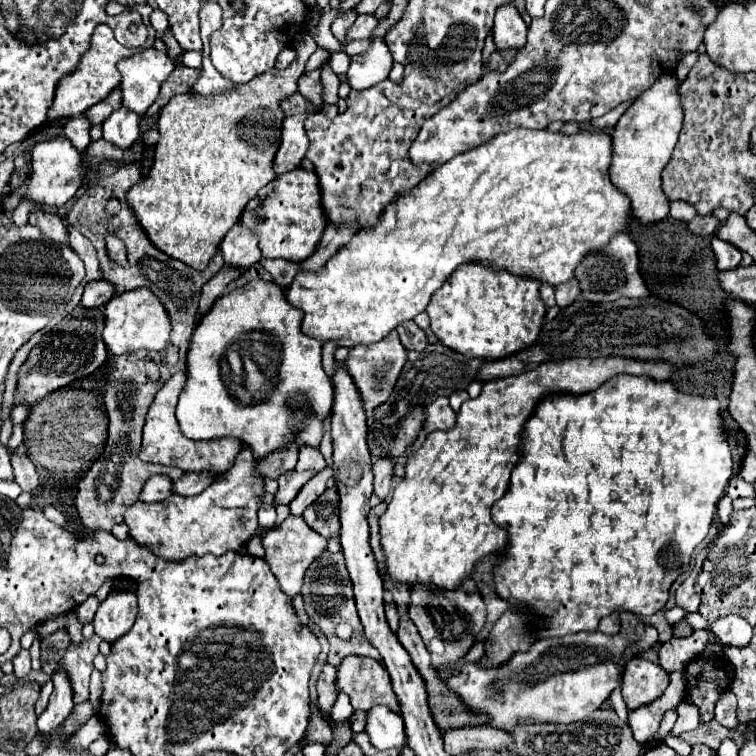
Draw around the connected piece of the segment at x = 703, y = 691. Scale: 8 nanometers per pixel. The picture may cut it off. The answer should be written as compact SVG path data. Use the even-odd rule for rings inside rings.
M696 655L686 665L686 679L686 697L698 705L702 723L710 721L714 717L714 705L720 691L728 689L730 685L722 669L722 659L704 659L702 655Z

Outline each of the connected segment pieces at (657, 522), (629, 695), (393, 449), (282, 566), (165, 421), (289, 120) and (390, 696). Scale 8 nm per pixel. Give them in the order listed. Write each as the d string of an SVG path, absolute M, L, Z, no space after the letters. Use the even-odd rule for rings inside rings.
M614 375L604 381L598 389L588 393L546 393L530 419L524 423L518 445L518 463L512 469L510 487L506 495L494 503L492 519L500 519L502 527L508 527L510 543L502 553L502 561L494 569L496 593L512 603L530 603L538 615L546 613L546 631L542 637L564 637L578 631L596 629L598 621L612 611L632 611L640 615L654 615L668 601L670 585L690 567L694 547L708 535L710 523L716 513L716 505L726 491L726 485L734 473L734 463L728 447L728 429L724 417L720 413L720 403L714 397L704 395L684 395L680 393L672 381L654 381L648 375Z
M634 657L632 661L626 663L622 697L630 711L658 699L658 695L662 695L666 687L668 687L668 673L660 665L640 657Z
M432 343L432 345L426 345L424 351L416 353L416 351L410 351L408 353L408 359L406 359L406 365L394 385L394 391L390 393L388 401L378 405L370 417L368 417L368 447L370 447L370 453L374 457L396 457L396 455L402 455L406 451L406 447L416 439L416 435L420 433L422 429L422 423L426 419L426 407L442 397L442 395L450 395L454 391L462 391L466 389L470 383L474 383L478 379L478 373L480 369L486 365L486 359L474 359L474 357L466 357L458 351L452 351L448 347L444 347L442 343Z
M288 515L278 527L272 527L264 533L262 547L266 551L266 555L264 555L266 563L270 565L272 573L278 577L282 591L292 601L300 593L302 579L304 579L308 565L326 549L326 539L322 535L318 535L314 529L310 529L306 525L306 521L302 519L302 515Z
M180 371L172 375L164 387L158 391L154 403L148 409L146 425L144 425L144 439L140 447L140 459L146 463L160 463L160 465L172 465L178 467L186 473L190 471L214 471L220 475L222 471L228 471L234 465L234 459L238 451L242 449L242 441L236 437L220 437L220 439L210 439L210 441L194 441L186 439L180 431L178 419L176 419L176 403L180 393L184 391L186 385L186 371Z
M310 111L286 117L282 123L282 143L274 159L276 173L288 173L300 167L300 161L304 159L308 151L308 137L304 129L304 121L308 119Z
M348 655L342 661L342 665L338 667L338 689L350 695L350 701L352 701L354 709L370 711L376 705L386 705L394 713L400 713L400 701L398 701L398 697L396 697L396 693L392 689L392 681L390 681L388 671L380 661L376 661L372 657Z

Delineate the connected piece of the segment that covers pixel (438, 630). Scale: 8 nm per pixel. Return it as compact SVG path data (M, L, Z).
M412 587L408 615L416 623L424 639L424 645L432 655L434 669L442 663L454 663L462 659L486 623L486 609L474 611L474 601L470 603L468 593L440 591L440 589L428 589L428 587Z

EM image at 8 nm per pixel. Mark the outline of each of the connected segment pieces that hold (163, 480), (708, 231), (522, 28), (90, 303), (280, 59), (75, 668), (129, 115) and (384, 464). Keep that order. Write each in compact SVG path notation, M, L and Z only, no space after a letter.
M154 475L142 489L140 501L158 503L172 495L172 479L168 475Z
M696 215L696 217L688 223L690 231L694 231L694 235L702 235L702 237L714 235L716 229L718 229L718 225L720 225L720 221L718 221L714 215L708 215L708 217Z
M506 3L498 7L496 21L494 21L494 43L498 49L518 49L526 43L528 25L524 23L520 11L514 3Z
M106 279L90 281L84 289L82 305L84 307L100 307L100 305L106 305L114 295L116 295L116 287L110 281L106 281Z
M286 47L286 49L282 49L280 53L278 53L278 57L276 57L276 67L278 69L284 69L284 67L288 67L290 65L290 61L294 61L294 57L296 57L296 53L294 53L294 47Z
M94 633L90 639L82 637L80 643L70 643L62 657L62 667L66 667L72 687L74 687L74 703L86 701L90 695L88 683L90 683L90 673L92 673L92 659L98 653L100 637Z
M120 107L104 121L102 139L118 149L130 149L130 145L138 139L138 123L140 115L134 115L132 111L126 111L126 107Z
M376 459L372 463L372 469L374 469L374 495L384 499L388 495L388 491L390 491L390 479L394 475L392 461Z

